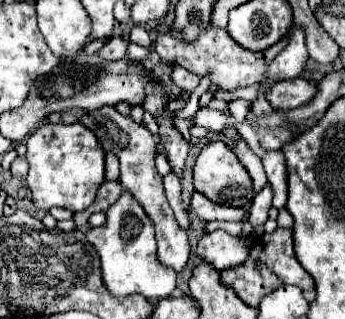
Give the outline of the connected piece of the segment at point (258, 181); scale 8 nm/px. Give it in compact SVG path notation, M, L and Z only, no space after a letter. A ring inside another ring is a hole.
M220 133L219 139L229 147L233 145L233 152L247 169L253 181L253 194L256 195L268 182L261 160L243 138L239 141L233 141L232 139L227 139L223 133Z

